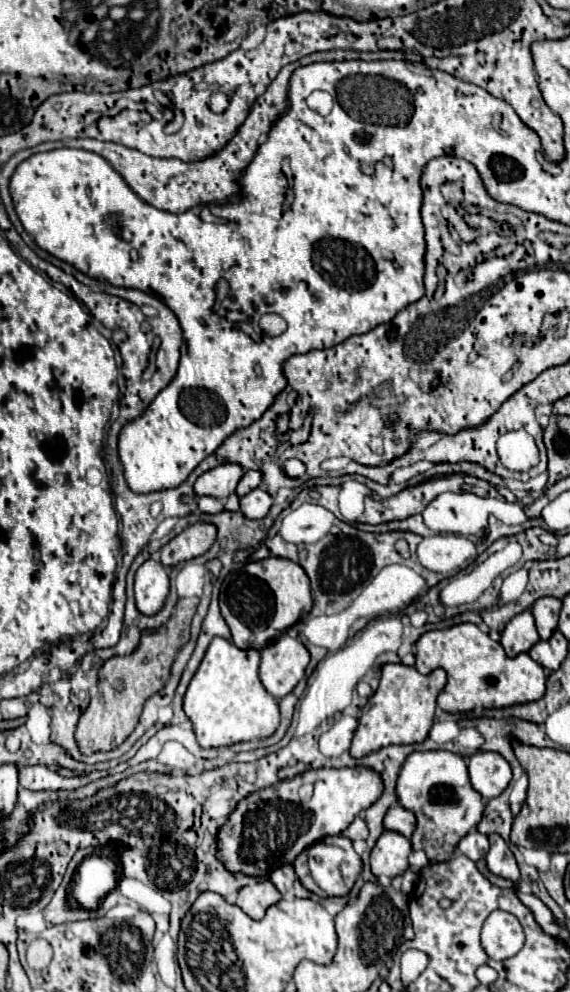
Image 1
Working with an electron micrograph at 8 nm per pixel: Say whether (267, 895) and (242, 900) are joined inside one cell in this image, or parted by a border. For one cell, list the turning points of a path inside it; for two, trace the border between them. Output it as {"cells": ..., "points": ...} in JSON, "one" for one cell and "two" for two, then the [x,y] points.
{"cells":"one","points":[[255,896]]}

